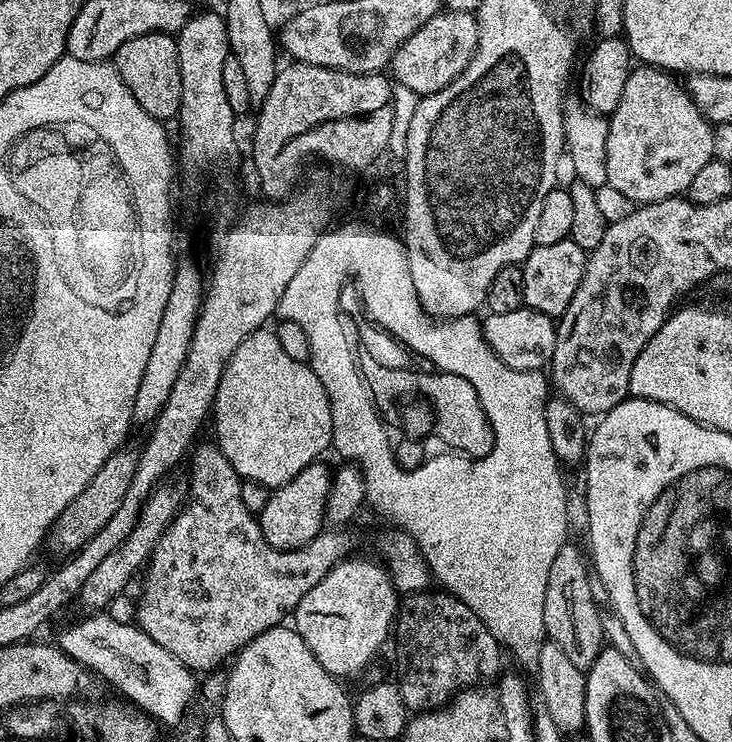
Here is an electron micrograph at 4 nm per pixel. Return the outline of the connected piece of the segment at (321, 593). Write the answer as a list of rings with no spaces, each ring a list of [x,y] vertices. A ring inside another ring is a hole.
[[[349,558],[341,560],[298,602],[294,613],[294,627],[296,633],[304,639],[306,646],[322,662],[322,666],[330,675],[337,678],[344,676],[356,676],[376,655],[380,652],[380,647],[384,643],[389,643],[390,633],[394,628],[394,621],[398,611],[398,593],[396,587],[392,585],[392,579],[388,577],[388,570],[383,564],[372,560],[356,560]]]

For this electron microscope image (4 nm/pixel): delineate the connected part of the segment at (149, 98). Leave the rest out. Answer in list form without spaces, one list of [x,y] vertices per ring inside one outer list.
[[[152,32],[150,35],[140,35],[128,39],[112,57],[112,63],[119,76],[138,104],[151,117],[161,122],[179,115],[181,106],[181,71],[178,68],[177,44],[175,37],[169,33]]]

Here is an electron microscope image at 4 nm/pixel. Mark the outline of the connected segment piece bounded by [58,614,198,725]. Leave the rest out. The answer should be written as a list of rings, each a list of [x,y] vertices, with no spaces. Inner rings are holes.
[[[81,615],[81,620],[61,630],[58,647],[72,660],[77,660],[81,668],[113,684],[128,699],[125,701],[147,712],[153,720],[161,725],[178,723],[188,703],[198,696],[197,677],[189,668],[182,666],[170,650],[158,646],[158,642],[154,642],[154,638],[135,623],[127,624],[108,615]]]

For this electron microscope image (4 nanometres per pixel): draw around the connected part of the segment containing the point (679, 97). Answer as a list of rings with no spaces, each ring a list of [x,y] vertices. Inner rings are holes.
[[[651,66],[633,67],[630,78],[626,78],[626,86],[622,89],[622,102],[618,102],[618,106],[612,111],[608,120],[608,137],[606,138],[606,178],[607,184],[614,186],[614,190],[619,190],[621,194],[626,194],[626,198],[632,200],[633,205],[653,204],[659,200],[665,200],[671,196],[684,196],[688,191],[690,182],[694,182],[694,178],[698,174],[698,170],[702,170],[702,166],[706,166],[706,162],[710,162],[714,158],[714,134],[712,133],[713,125],[709,124],[707,118],[698,110],[698,106],[694,106],[691,94],[688,93],[687,87],[683,83],[680,84],[675,75],[671,72],[665,72],[662,68],[654,68]]]

